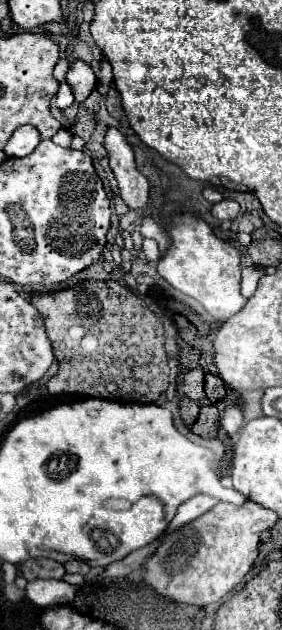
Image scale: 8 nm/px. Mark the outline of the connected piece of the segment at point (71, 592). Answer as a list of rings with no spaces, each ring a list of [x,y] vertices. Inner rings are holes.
[[[34,580],[26,586],[28,600],[40,608],[70,604],[76,592],[78,588],[66,584],[64,580]]]

